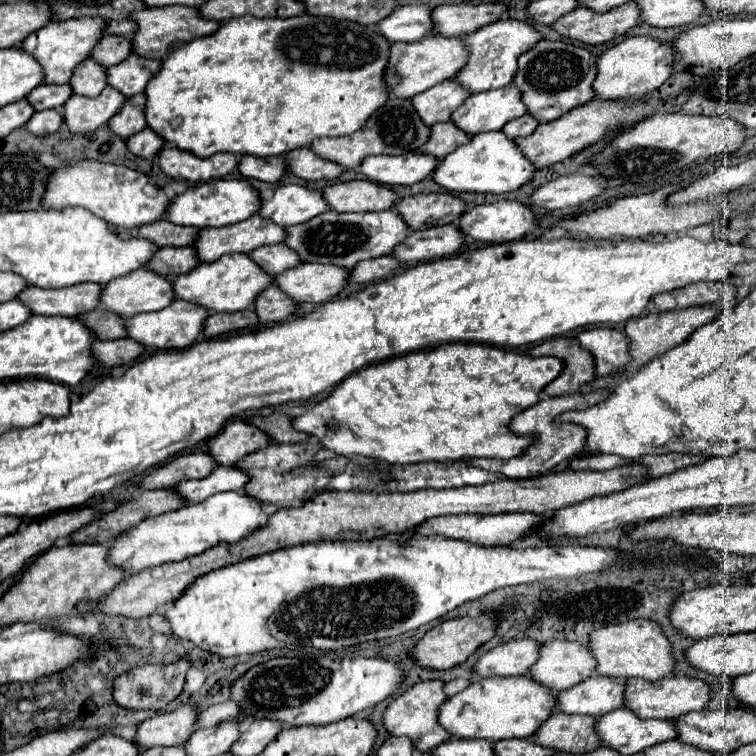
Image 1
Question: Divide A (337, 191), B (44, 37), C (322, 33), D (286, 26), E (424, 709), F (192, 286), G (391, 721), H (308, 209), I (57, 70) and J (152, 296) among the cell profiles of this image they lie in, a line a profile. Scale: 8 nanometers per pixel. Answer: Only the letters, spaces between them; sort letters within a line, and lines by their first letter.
A
B I
C D
E G
F
H
J

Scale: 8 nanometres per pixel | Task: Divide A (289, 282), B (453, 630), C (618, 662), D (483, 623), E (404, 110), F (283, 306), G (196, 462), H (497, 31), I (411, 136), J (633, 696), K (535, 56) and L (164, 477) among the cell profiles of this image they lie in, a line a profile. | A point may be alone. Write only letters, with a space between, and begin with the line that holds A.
A
B D
C
E I
F
G L
H
J
K

